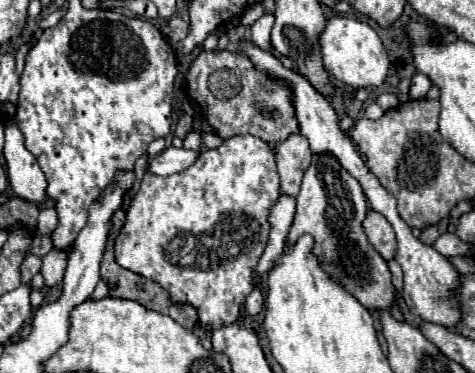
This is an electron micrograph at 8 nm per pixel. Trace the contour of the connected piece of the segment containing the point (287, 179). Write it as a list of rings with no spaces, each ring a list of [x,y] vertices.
[[[291,134],[285,142],[277,144],[275,158],[281,176],[281,192],[297,196],[303,172],[307,172],[307,164],[311,164],[311,148],[307,138],[301,134]]]

